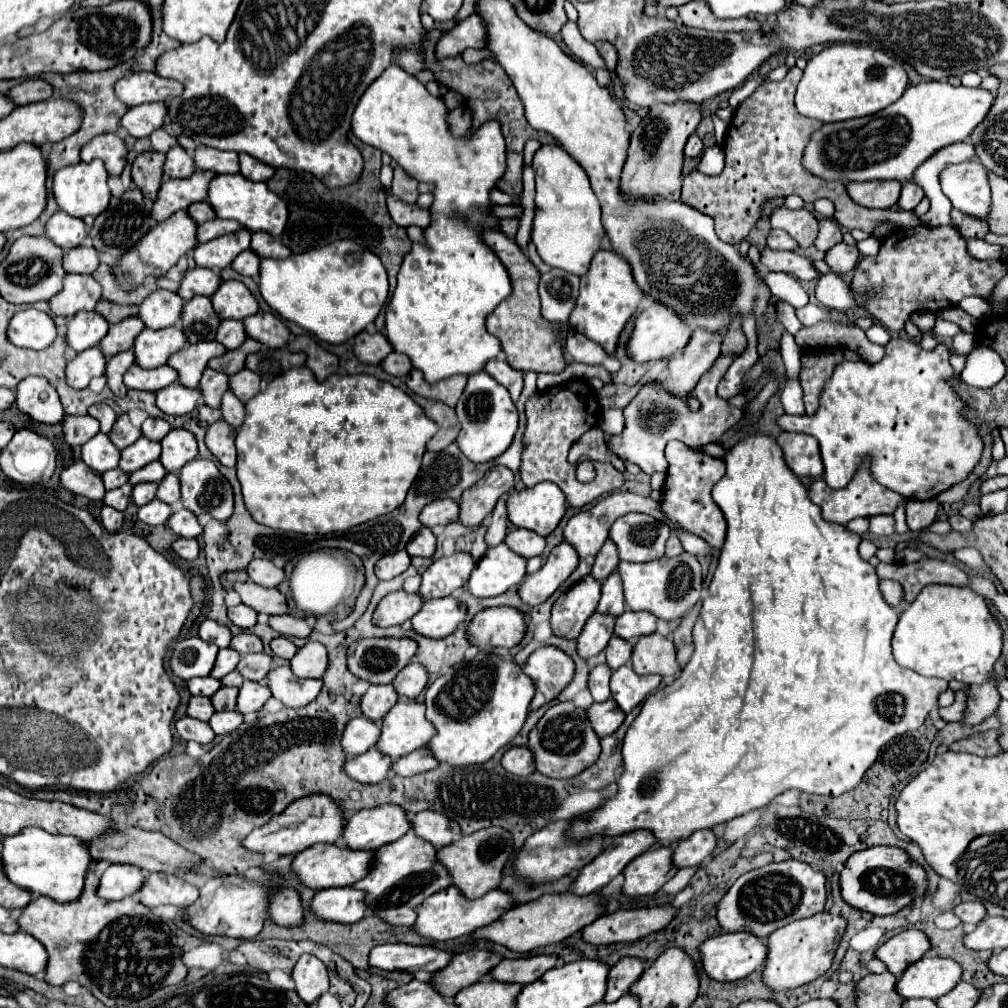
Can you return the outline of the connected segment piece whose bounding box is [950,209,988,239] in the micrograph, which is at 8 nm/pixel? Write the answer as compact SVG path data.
M952 209L950 213L952 221L956 223L956 227L960 229L960 233L964 237L978 237L978 239L984 239L984 235L988 233L988 223L986 221L978 221L978 219L972 219L972 215L960 215L960 211Z

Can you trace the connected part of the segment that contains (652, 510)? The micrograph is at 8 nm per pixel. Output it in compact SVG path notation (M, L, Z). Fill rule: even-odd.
M616 491L616 493L610 493L608 497L600 499L594 507L590 509L582 509L580 513L576 513L564 527L564 541L570 543L578 557L580 559L592 559L596 557L596 553L600 551L600 547L604 545L604 541L608 539L608 527L622 515L630 513L630 511L638 511L638 513L646 513L646 515L652 515L654 519L664 519L664 523L670 525L670 529L674 529L676 525L670 523L664 515L664 511L660 511L660 503L650 499L650 497L642 497L642 495L634 495L634 493L626 493L626 491Z

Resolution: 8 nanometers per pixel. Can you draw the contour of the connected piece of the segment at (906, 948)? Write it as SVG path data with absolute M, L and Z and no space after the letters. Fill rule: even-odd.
M908 929L890 937L884 945L880 945L874 957L880 959L886 965L886 969L898 977L910 963L924 957L928 949L930 949L928 937L918 929Z

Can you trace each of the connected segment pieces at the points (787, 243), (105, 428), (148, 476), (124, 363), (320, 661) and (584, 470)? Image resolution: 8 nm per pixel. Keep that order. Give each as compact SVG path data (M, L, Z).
M772 229L768 235L768 247L770 249L784 249L784 251L794 251L798 245L796 241L782 229Z
M98 403L98 405L92 405L88 409L88 415L92 415L94 419L100 421L100 433L110 433L114 421L116 421L116 413L112 411L110 405L106 403Z
M152 461L152 463L148 463L146 467L142 467L140 471L134 471L134 473L130 473L130 485L136 485L136 483L148 483L148 481L152 481L152 483L158 483L158 481L162 481L162 477L166 475L166 471L164 471L164 467L160 465L160 461Z
M122 351L114 357L110 357L108 363L106 363L106 381L108 381L108 387L112 389L112 393L116 397L124 397L128 393L122 377L132 363L134 363L134 353L132 351Z
M308 641L302 649L296 651L290 661L292 673L300 679L320 679L328 667L328 653L322 643Z
M584 461L578 465L578 471L576 471L576 479L580 483L590 483L594 479L594 471L592 471L592 463Z

